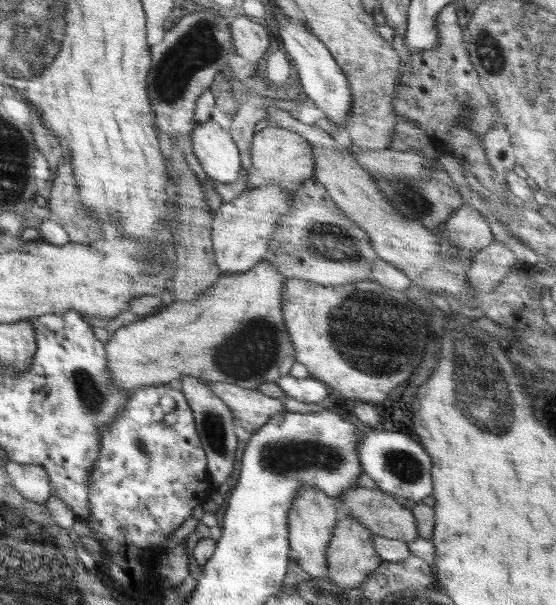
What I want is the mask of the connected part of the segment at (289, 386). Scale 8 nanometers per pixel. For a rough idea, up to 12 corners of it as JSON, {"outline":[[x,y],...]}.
{"outline":[[288,374],[276,384],[286,400],[321,403],[330,393],[328,384],[310,375]]}

